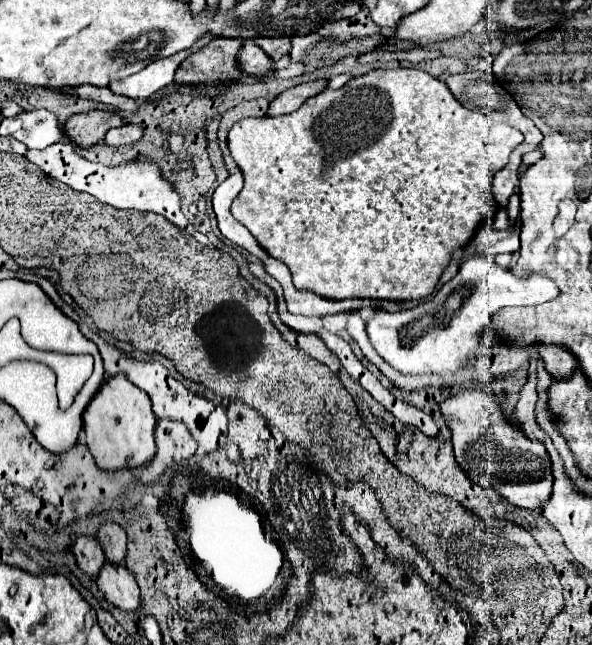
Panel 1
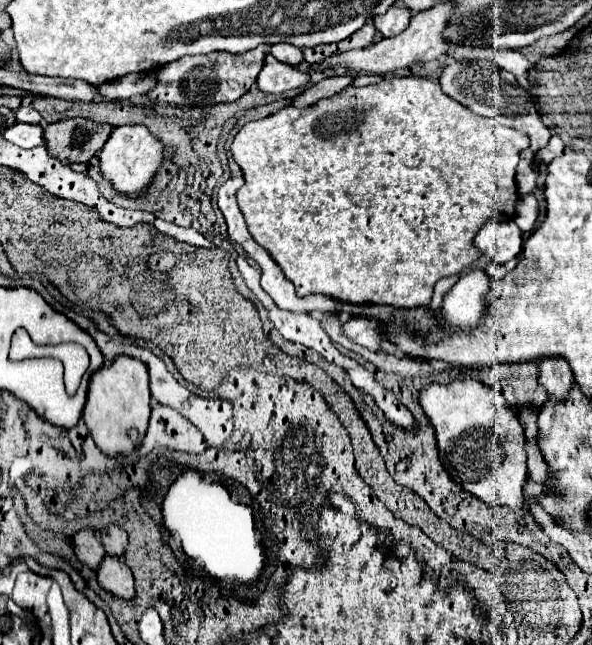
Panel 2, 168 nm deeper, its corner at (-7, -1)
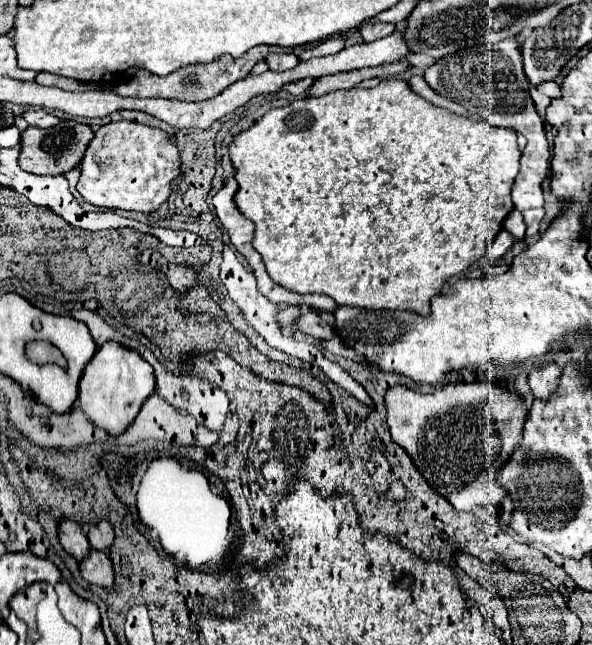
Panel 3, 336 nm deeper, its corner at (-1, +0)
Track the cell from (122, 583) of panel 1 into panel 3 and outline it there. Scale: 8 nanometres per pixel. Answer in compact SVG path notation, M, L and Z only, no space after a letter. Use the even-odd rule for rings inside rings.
M91 548L89 554L79 562L79 570L81 570L83 580L87 580L89 584L97 584L103 588L113 586L115 572L113 572L113 564L105 552Z

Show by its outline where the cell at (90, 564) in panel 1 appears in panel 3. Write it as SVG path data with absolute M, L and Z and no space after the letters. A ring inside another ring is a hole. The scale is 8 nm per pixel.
M63 518L59 522L59 542L77 560L83 560L91 548L81 524L77 524L75 520L69 520L69 518Z

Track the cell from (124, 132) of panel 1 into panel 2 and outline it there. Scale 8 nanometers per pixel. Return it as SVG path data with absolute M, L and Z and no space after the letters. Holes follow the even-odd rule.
M123 125L113 129L109 141L101 149L99 159L103 175L113 183L119 193L137 195L147 189L153 175L157 173L163 159L163 145L143 125Z

